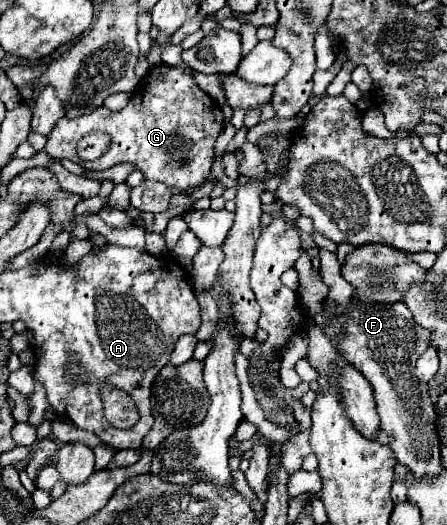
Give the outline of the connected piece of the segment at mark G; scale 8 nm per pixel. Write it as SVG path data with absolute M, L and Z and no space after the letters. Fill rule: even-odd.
M159 64L155 68L149 68L149 72L141 78L139 88L135 88L129 104L121 112L111 112L101 106L95 112L83 114L73 120L61 118L49 134L43 150L55 160L67 158L87 170L105 170L119 162L131 162L147 176L147 180L157 180L171 188L187 190L191 186L203 184L211 176L211 166L215 158L213 144L223 128L223 112L213 102L213 98L197 86L193 70L189 66L171 68ZM89 130L101 130L111 134L113 144L109 152L99 160L77 160L75 144Z

